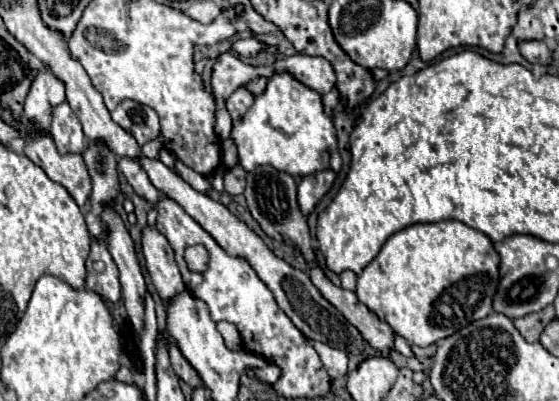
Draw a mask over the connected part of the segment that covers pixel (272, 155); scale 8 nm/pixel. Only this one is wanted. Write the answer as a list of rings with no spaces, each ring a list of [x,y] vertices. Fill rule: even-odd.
[[[274,73],[262,95],[254,97],[252,107],[234,121],[230,133],[238,149],[238,159],[244,171],[258,165],[272,165],[290,175],[310,175],[330,165],[330,151],[336,149],[336,129],[332,119],[324,113],[322,97],[302,85],[292,73]]]

